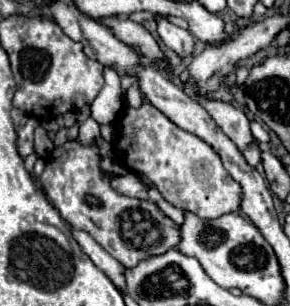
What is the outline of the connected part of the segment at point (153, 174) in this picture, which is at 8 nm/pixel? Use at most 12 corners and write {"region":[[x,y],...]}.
{"region":[[125,106],[113,152],[167,202],[211,220],[241,184],[199,136]]}

